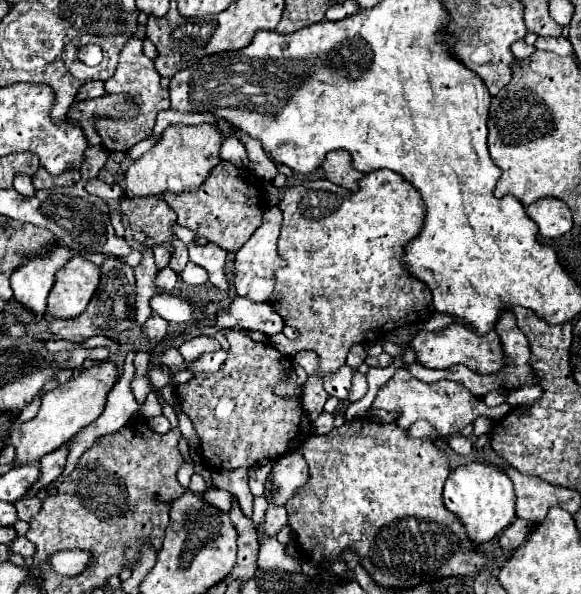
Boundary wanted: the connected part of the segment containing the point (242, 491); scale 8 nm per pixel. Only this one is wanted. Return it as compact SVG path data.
M244 468L226 470L226 472L216 470L216 472L212 472L212 482L216 488L224 488L224 490L232 492L246 516L252 514L254 496L250 494L250 488L248 488L248 470L244 470Z

